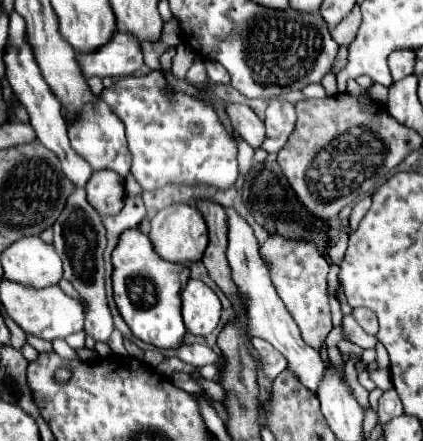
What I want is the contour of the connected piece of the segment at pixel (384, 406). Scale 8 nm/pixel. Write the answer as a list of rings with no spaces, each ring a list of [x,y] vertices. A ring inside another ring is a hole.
[[[389,389],[389,391],[385,391],[385,393],[379,397],[377,415],[379,415],[379,423],[381,423],[381,425],[385,425],[389,419],[393,419],[393,417],[397,417],[397,415],[403,415],[403,405],[401,405],[395,389]]]

